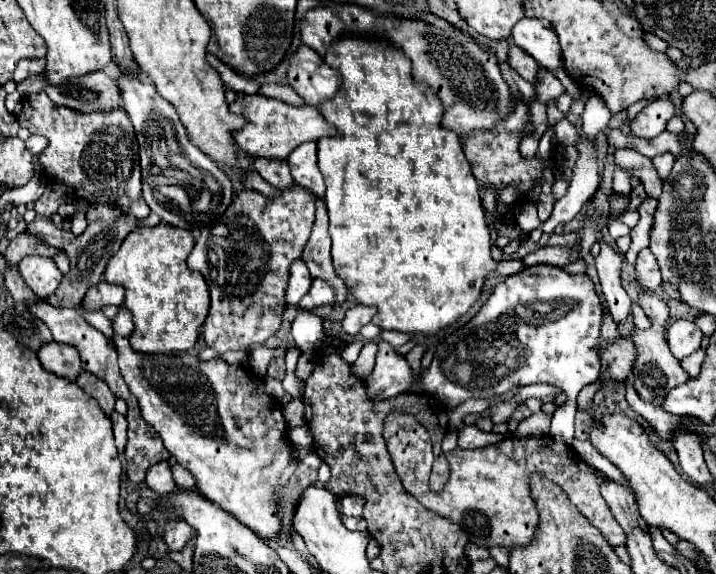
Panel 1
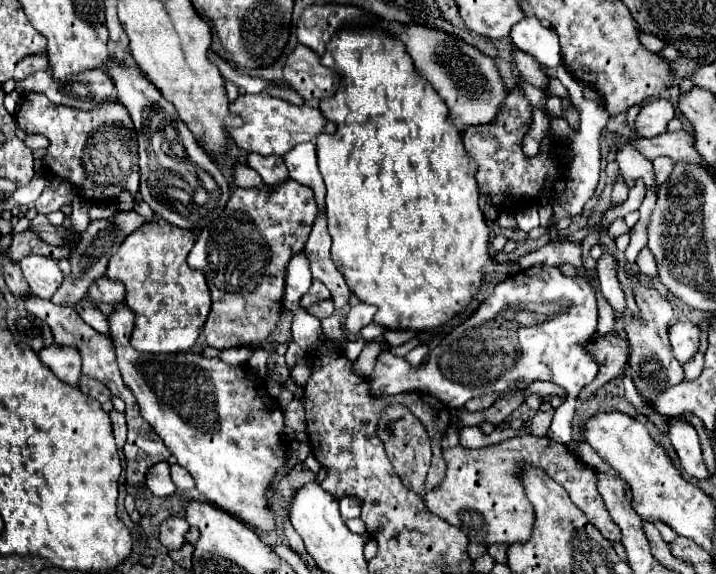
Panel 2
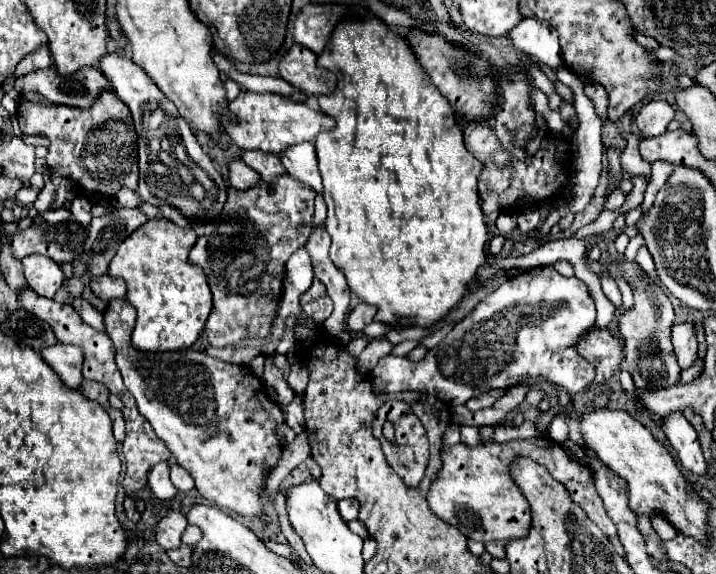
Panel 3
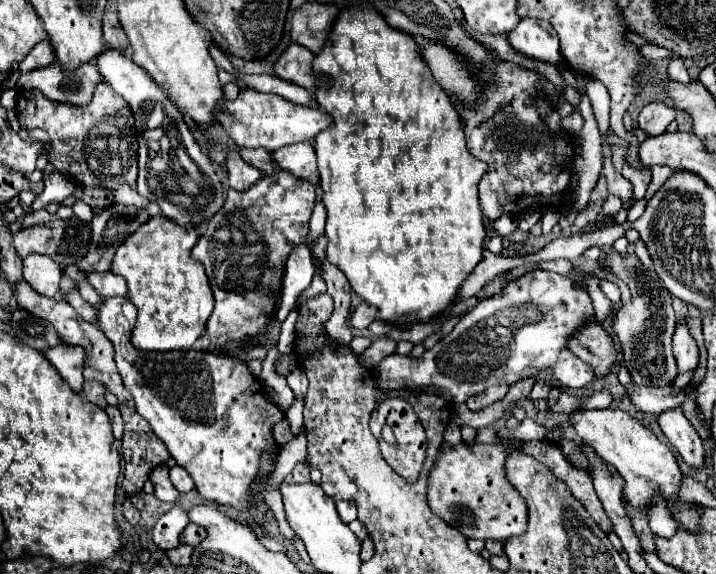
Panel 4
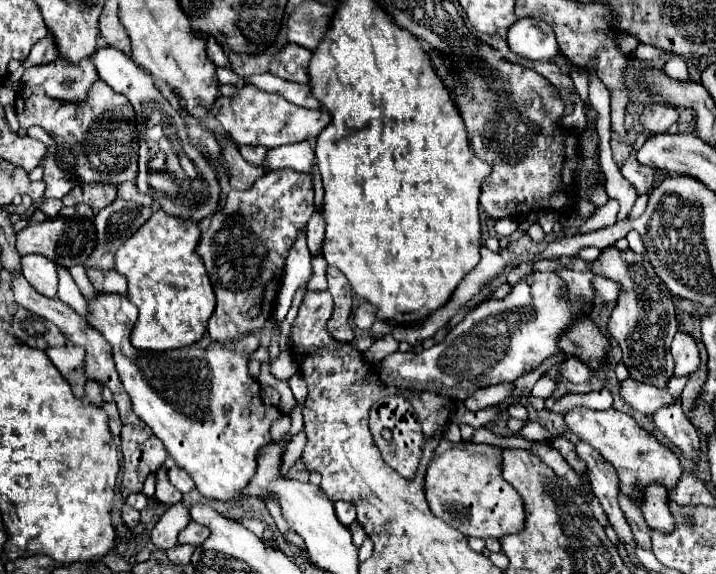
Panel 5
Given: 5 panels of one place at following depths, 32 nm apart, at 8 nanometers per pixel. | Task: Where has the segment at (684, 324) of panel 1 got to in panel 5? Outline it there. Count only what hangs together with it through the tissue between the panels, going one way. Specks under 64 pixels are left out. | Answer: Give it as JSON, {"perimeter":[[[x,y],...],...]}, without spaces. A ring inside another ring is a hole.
{"perimeter":[[[678,332],[670,346],[672,358],[674,358],[674,374],[676,376],[690,376],[700,366],[700,354],[696,342],[686,334]]]}

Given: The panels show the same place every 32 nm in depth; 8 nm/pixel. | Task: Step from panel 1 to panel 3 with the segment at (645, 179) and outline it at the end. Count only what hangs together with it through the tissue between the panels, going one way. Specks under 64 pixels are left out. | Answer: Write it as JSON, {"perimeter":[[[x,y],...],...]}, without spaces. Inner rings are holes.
{"perimeter":[[[620,126],[617,130],[628,143],[626,150],[624,150],[622,156],[620,156],[620,160],[622,160],[622,170],[624,170],[624,178],[630,178],[630,176],[646,176],[646,178],[650,178],[650,168],[652,168],[652,166],[640,158],[640,140],[638,140],[636,135],[624,131]]]}

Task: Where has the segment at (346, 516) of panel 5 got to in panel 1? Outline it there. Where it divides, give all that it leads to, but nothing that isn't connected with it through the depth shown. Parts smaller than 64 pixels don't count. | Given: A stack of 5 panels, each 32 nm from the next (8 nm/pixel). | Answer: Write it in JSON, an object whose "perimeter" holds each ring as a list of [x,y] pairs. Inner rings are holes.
{"perimeter":[[[342,496],[340,498],[340,512],[342,516],[360,516],[362,514],[362,504],[364,498],[362,496]]]}

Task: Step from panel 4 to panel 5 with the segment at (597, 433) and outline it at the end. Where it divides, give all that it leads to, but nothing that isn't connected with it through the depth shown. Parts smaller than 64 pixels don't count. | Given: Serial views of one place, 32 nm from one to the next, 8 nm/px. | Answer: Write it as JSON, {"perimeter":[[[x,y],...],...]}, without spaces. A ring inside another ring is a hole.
{"perimeter":[[[576,406],[574,410],[564,414],[566,426],[584,442],[592,444],[606,462],[610,462],[616,468],[616,474],[620,476],[620,490],[632,498],[636,506],[642,504],[644,492],[642,488],[650,482],[660,482],[668,490],[676,486],[678,478],[683,473],[678,456],[666,446],[656,440],[650,432],[640,428],[636,420],[624,412],[618,412],[614,408],[610,410],[592,410],[592,408],[582,408]],[[640,486],[640,488],[638,488]],[[634,490],[640,490],[640,498],[634,498]]]}

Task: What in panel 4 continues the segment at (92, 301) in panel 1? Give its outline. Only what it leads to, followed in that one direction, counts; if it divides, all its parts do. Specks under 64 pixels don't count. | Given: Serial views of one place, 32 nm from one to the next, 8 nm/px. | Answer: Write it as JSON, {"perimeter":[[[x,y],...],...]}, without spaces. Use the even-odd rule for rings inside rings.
{"perimeter":[[[88,272],[88,280],[102,298],[126,296],[126,280],[114,272]]]}

